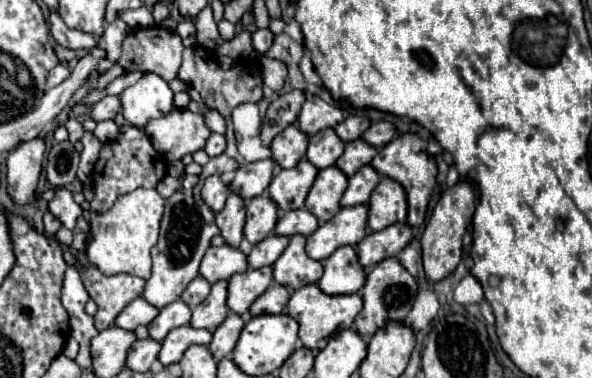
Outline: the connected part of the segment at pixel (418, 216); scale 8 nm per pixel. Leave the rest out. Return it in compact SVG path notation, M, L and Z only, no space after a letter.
M403 134L393 142L385 144L385 148L381 148L381 160L379 160L379 152L371 160L371 166L381 176L389 176L391 180L397 180L407 192L407 224L411 228L417 228L423 224L431 190L435 186L435 176L437 176L437 166L435 162L431 162L431 156L427 154L425 148L427 148L427 142L421 140L417 134Z

